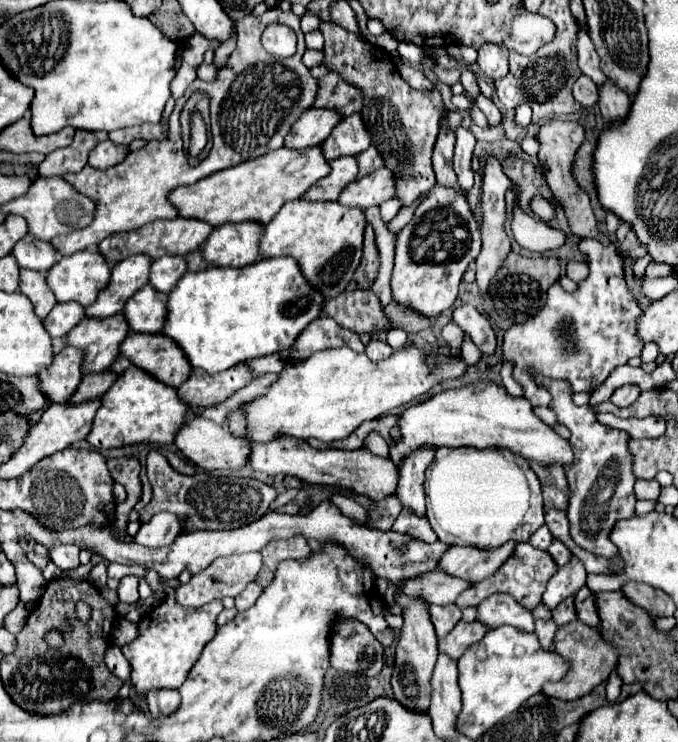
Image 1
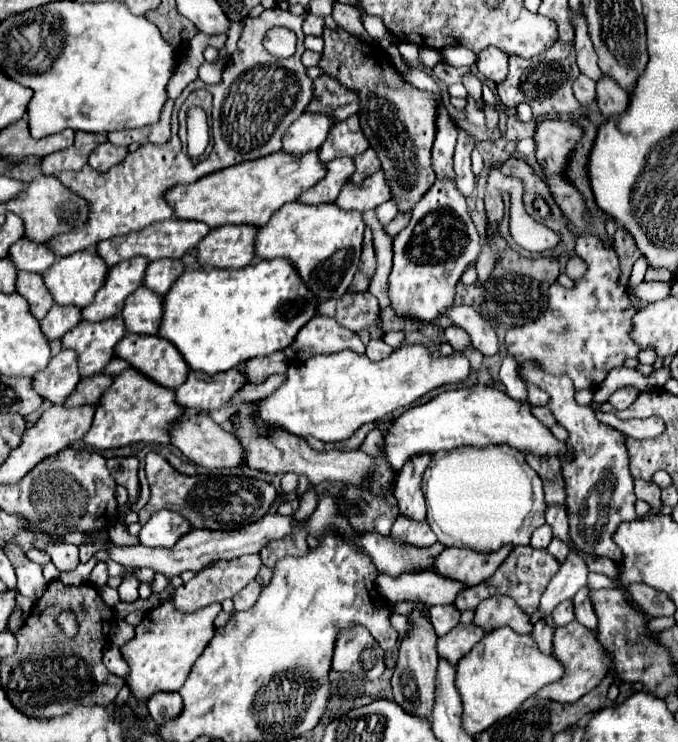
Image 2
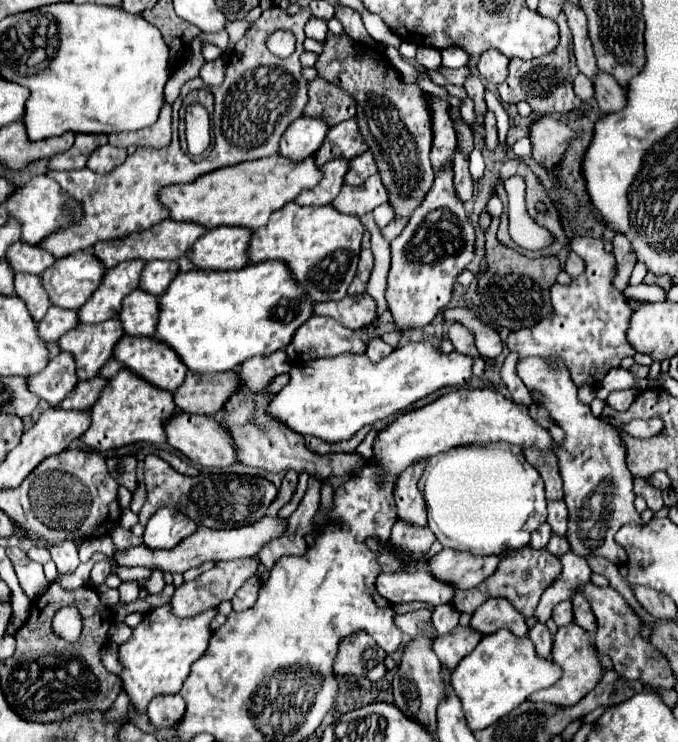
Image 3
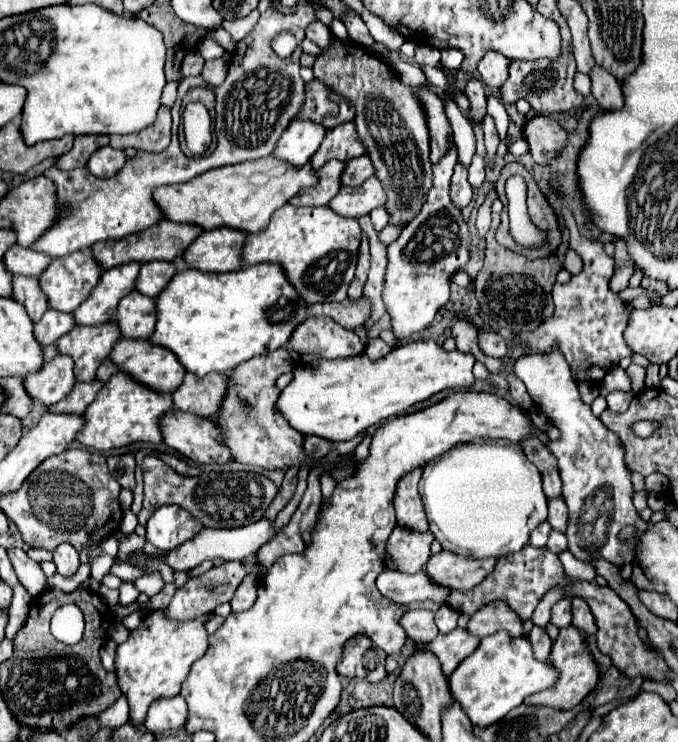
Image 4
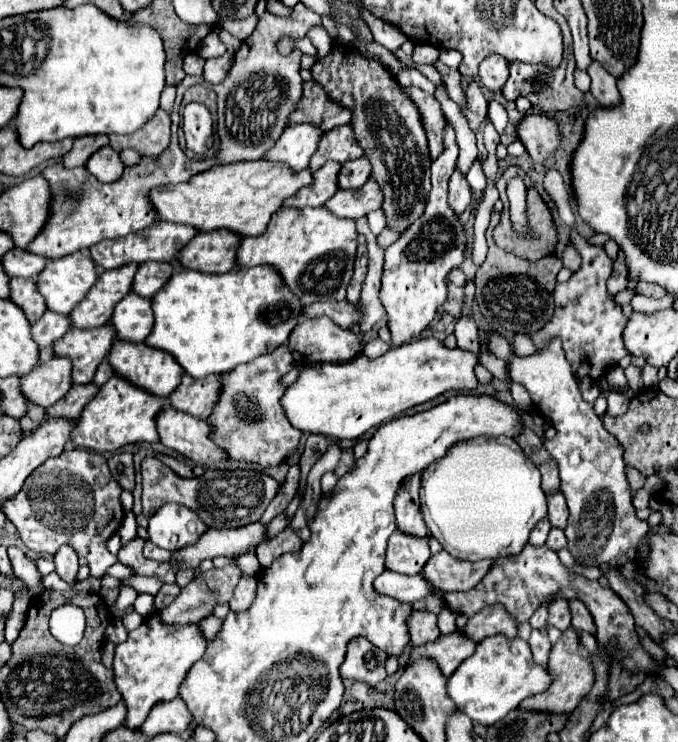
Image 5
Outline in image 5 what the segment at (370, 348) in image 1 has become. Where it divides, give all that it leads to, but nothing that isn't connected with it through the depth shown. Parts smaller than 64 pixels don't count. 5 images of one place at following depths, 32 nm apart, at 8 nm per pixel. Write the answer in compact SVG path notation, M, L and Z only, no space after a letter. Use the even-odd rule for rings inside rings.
M372 338L372 340L368 340L368 344L364 346L362 354L366 354L368 358L378 358L378 356L386 354L388 350L390 350L390 346L388 346L384 340L380 340L380 338Z

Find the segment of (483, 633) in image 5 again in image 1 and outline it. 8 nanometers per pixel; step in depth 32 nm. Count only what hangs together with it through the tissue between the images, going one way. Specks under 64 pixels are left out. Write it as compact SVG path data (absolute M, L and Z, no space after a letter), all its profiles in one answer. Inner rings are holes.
M508 594L490 596L488 600L482 600L482 604L478 606L476 620L486 624L490 630L508 624L518 628L520 632L534 632L532 614L524 612L524 608L520 608L520 604L516 604L516 600L512 600L512 596Z

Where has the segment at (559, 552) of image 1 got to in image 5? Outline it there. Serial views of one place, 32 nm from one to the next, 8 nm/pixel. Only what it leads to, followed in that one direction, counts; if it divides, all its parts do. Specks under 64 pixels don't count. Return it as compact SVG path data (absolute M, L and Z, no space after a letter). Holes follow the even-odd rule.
M552 528L550 534L548 534L548 540L546 540L546 546L552 548L552 550L556 550L556 552L558 552L560 548L564 548L564 546L566 546L564 530L560 530L560 528Z

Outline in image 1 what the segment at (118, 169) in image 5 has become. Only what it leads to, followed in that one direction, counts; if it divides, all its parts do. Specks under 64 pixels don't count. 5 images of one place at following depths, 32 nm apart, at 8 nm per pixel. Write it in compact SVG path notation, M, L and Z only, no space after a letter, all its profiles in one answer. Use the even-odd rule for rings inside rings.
M106 140L106 142L100 142L100 144L90 152L88 164L90 164L92 168L106 170L106 168L110 168L110 166L120 164L126 154L128 154L128 146L116 146L114 142Z

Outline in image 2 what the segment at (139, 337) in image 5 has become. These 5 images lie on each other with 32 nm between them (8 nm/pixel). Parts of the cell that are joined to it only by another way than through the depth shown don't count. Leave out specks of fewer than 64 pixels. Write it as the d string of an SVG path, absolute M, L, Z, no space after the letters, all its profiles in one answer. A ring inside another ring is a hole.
M138 288L132 292L122 310L122 320L126 332L152 336L156 334L156 324L160 324L160 296L148 292L148 288Z

